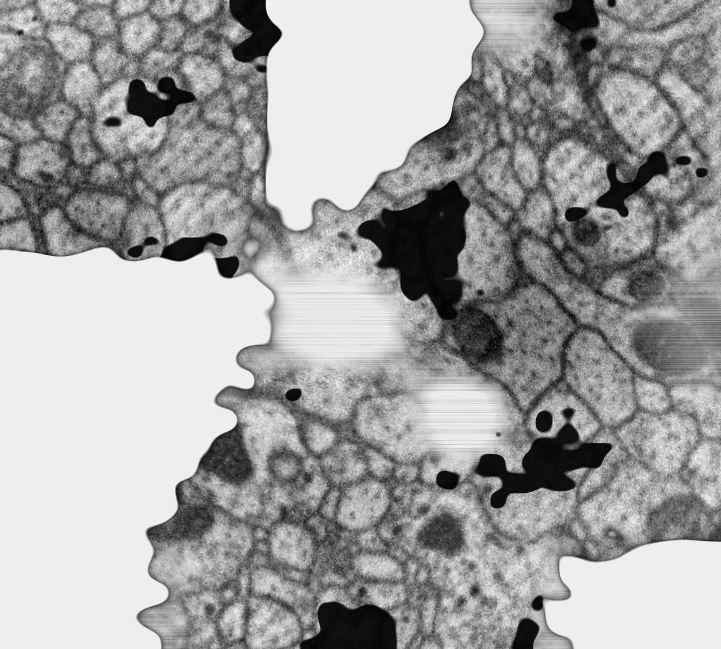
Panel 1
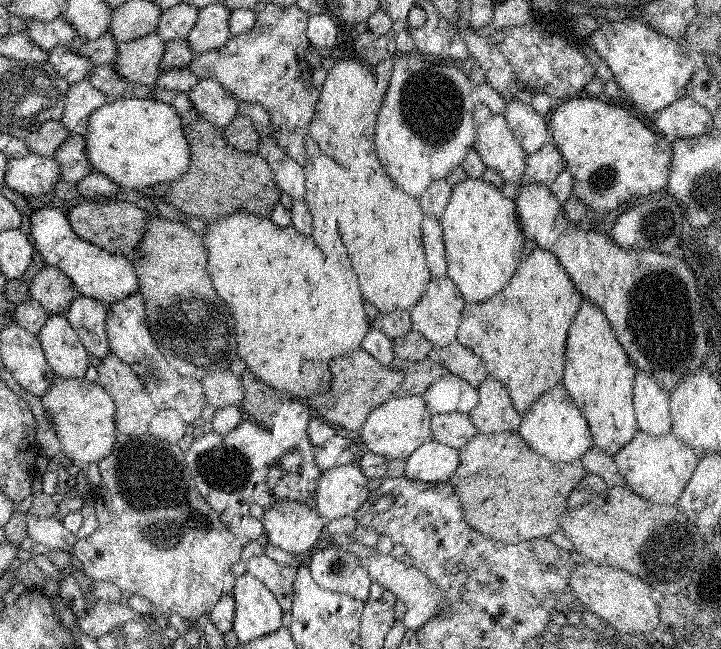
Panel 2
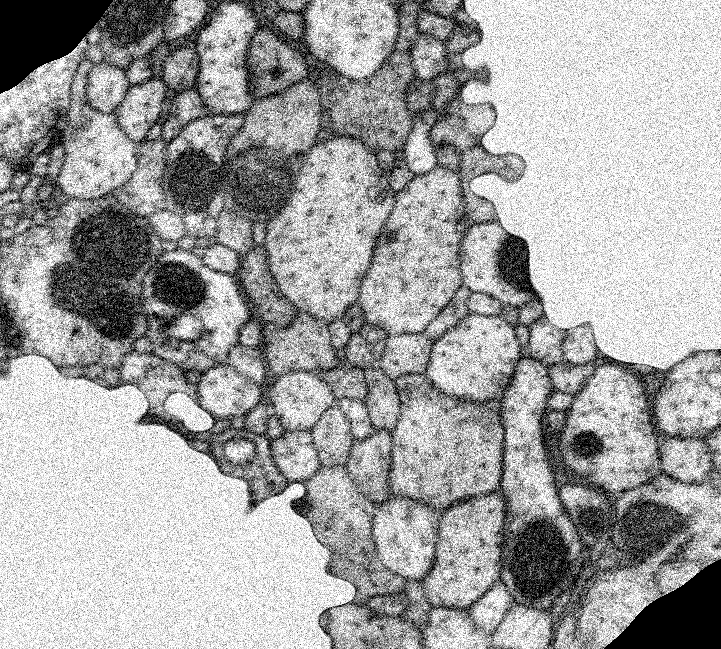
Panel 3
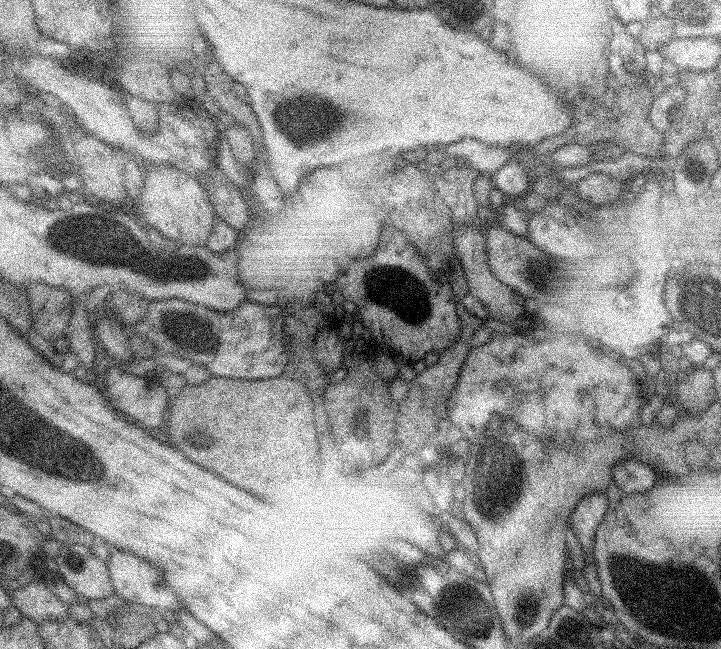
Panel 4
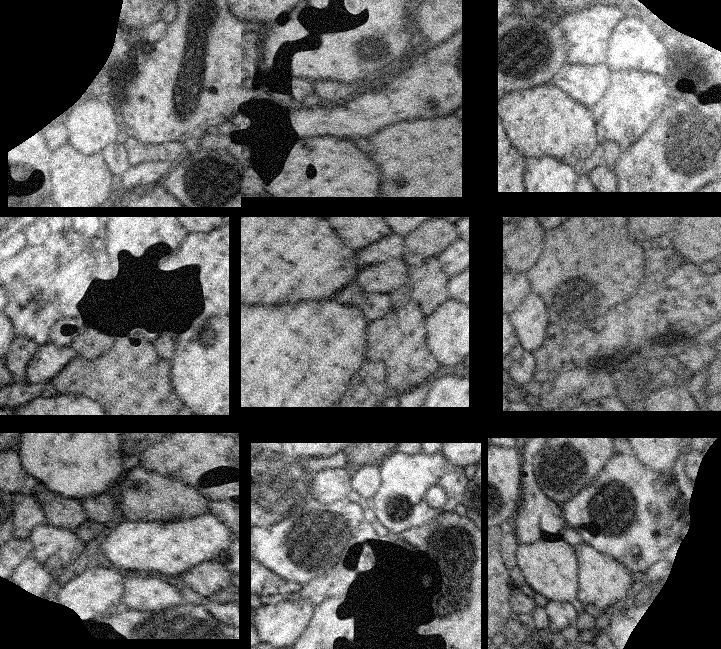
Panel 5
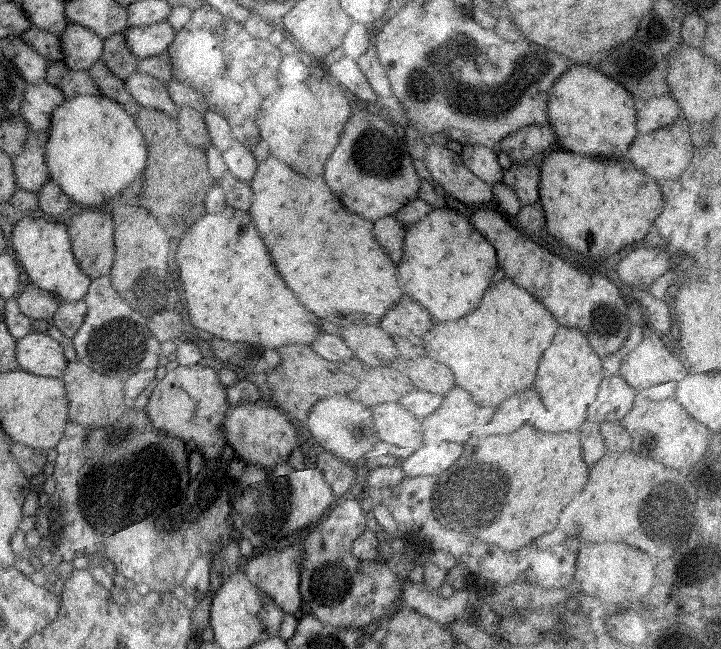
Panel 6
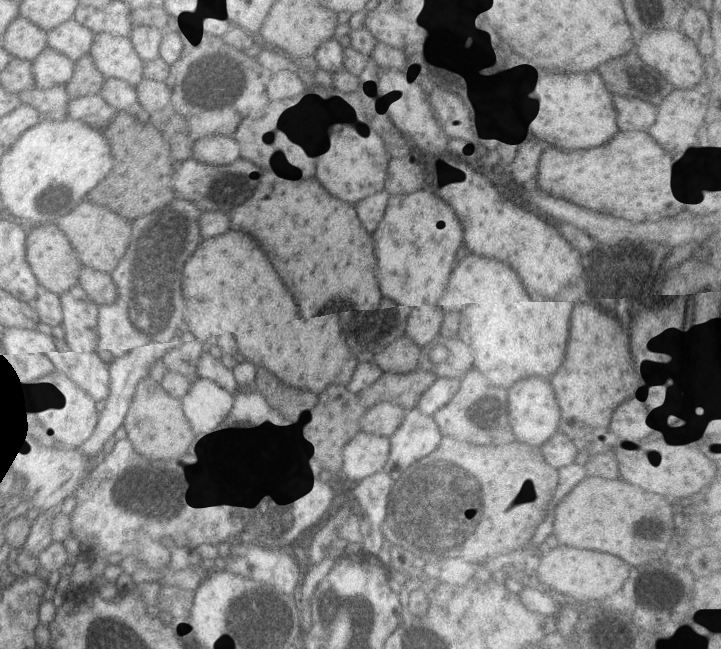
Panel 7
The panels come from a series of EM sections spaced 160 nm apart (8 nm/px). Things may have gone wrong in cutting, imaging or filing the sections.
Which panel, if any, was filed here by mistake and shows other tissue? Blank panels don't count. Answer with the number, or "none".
4

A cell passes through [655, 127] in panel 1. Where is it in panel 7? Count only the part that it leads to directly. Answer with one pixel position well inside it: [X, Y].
[569, 112]

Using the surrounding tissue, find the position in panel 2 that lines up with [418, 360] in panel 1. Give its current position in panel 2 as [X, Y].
[434, 362]

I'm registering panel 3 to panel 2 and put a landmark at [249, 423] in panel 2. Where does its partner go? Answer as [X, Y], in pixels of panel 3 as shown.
[235, 285]

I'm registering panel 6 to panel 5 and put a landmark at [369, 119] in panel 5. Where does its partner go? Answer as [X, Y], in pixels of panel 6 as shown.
[525, 271]

